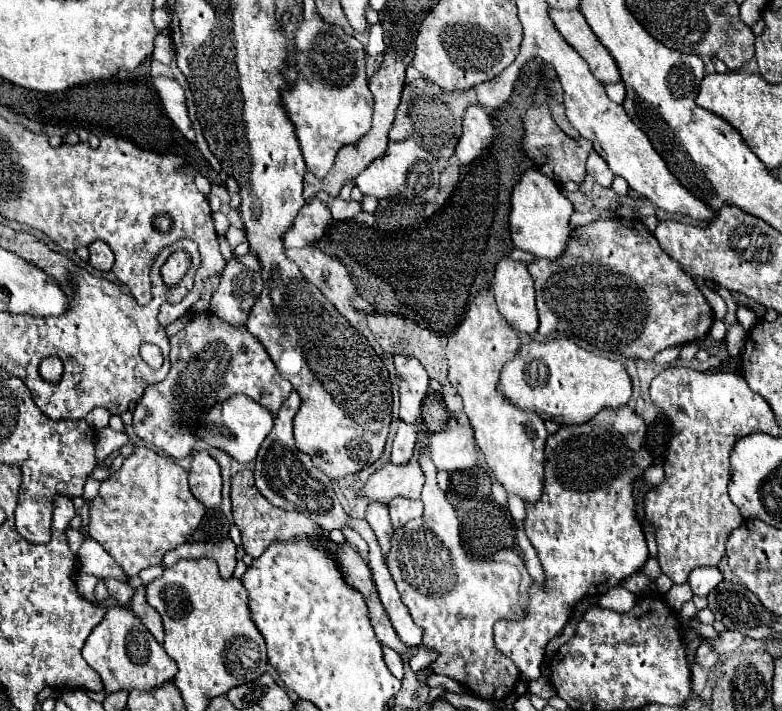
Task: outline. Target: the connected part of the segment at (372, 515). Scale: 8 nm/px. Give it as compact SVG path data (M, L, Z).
M371 503L371 505L367 505L367 523L371 525L373 533L377 535L381 551L387 557L387 551L391 549L391 537L393 537L389 509L383 503Z

